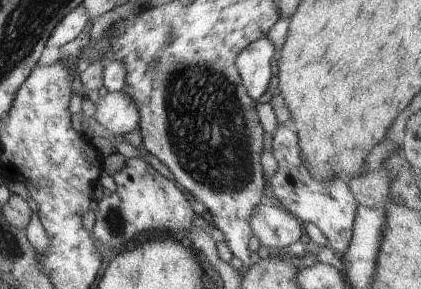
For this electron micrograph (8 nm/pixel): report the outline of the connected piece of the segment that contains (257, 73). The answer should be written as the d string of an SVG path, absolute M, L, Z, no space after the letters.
M266 36L249 43L235 59L241 82L253 100L260 100L268 93L273 77L271 61L275 55L275 45Z

